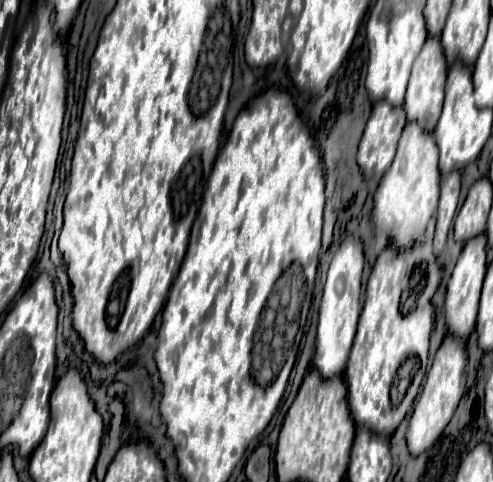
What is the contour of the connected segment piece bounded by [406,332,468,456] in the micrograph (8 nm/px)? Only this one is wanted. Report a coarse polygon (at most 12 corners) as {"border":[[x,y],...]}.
{"border":[[444,336],[410,418],[412,456],[450,422],[466,384],[466,344]]}

